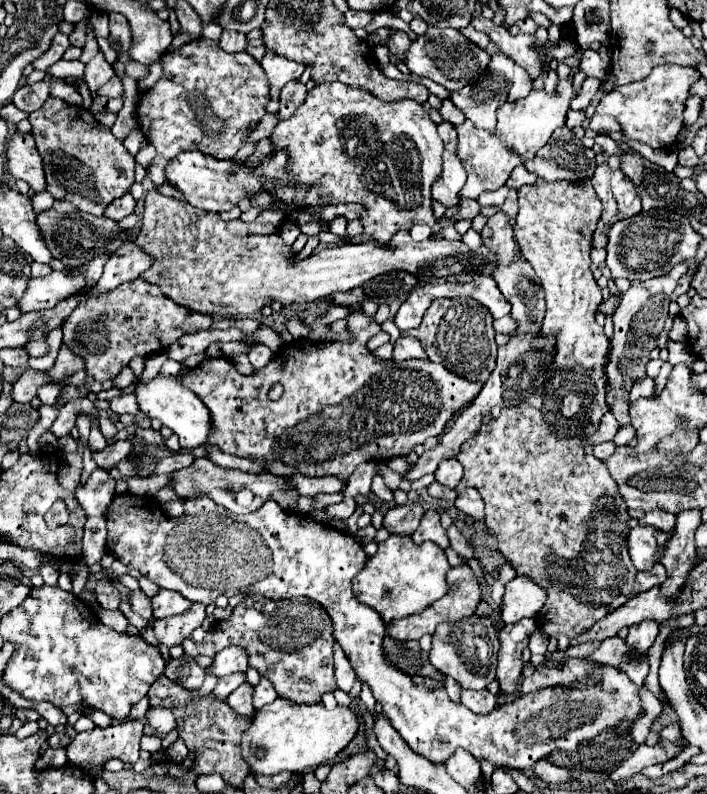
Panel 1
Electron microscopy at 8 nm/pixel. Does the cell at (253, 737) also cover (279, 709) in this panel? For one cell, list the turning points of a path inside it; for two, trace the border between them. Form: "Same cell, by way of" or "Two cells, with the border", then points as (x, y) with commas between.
Same cell, by way of (274, 719)

